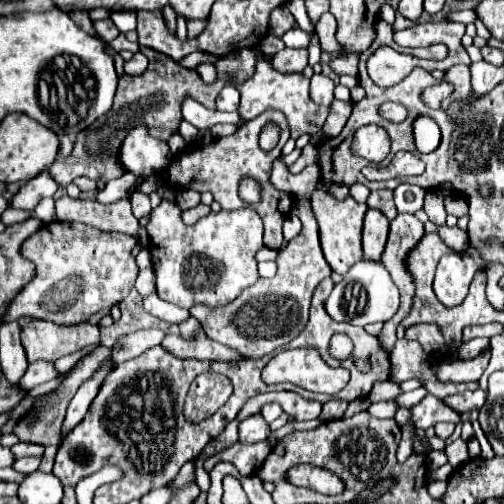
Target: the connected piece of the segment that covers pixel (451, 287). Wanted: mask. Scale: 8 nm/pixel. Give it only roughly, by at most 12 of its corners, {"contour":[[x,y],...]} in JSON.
{"contour":[[476,250],[448,254],[434,276],[434,294],[458,306],[476,270]]}

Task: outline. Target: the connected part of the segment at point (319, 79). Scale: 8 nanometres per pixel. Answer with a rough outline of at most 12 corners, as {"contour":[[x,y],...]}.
{"contour":[[322,74],[310,80],[314,102],[330,106],[334,82]]}

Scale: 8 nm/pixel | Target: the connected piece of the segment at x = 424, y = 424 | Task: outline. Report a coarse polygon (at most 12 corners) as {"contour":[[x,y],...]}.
{"contour":[[426,394],[412,406],[416,428],[438,422],[458,424],[460,414]]}

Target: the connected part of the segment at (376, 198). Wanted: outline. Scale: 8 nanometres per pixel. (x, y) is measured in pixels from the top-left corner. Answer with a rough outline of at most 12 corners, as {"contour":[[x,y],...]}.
{"contour":[[376,190],[368,208],[380,210],[388,220],[398,214],[392,190]]}

